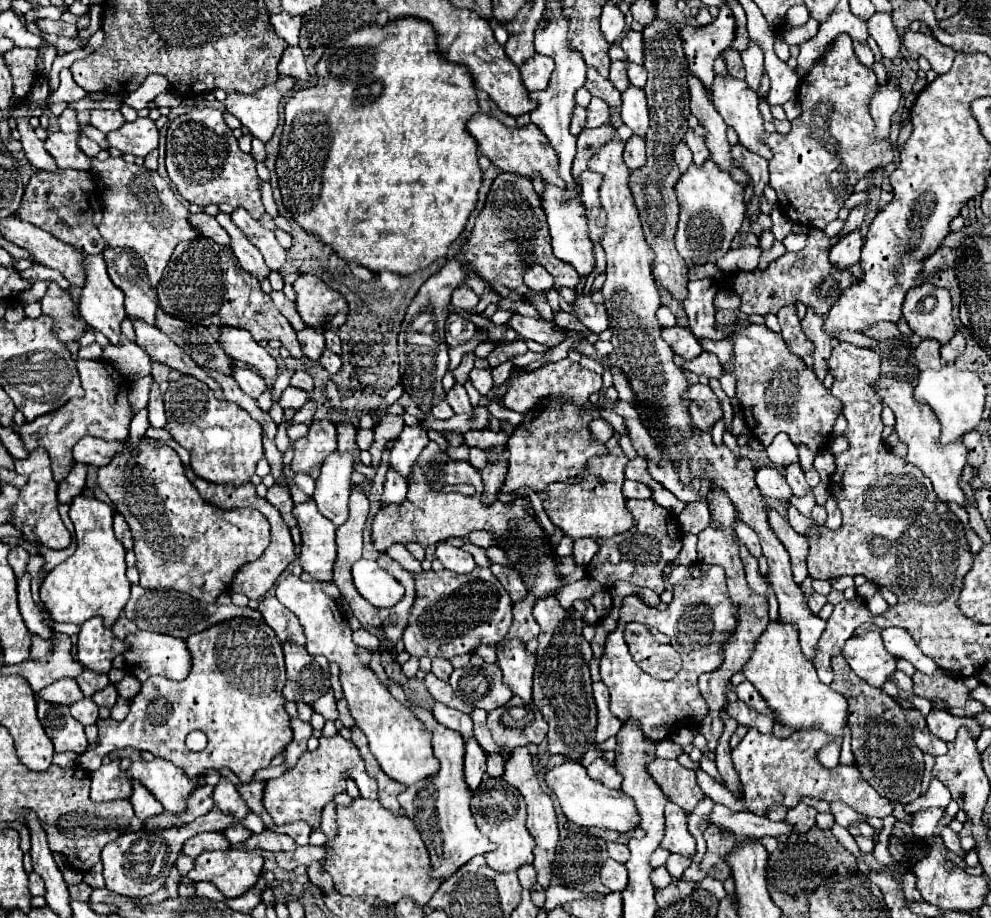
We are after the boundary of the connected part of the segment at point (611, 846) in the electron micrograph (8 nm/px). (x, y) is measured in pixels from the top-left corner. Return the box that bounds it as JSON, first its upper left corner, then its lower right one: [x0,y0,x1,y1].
[607,843,629,863]

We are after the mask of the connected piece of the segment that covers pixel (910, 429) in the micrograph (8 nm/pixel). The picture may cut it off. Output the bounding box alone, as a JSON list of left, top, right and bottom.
[875,358,967,507]

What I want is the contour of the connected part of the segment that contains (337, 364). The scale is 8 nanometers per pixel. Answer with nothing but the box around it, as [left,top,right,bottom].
[319,351,341,375]

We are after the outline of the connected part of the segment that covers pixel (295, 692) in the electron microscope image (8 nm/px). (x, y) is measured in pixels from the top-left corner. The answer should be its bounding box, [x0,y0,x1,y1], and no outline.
[283,643,329,705]

